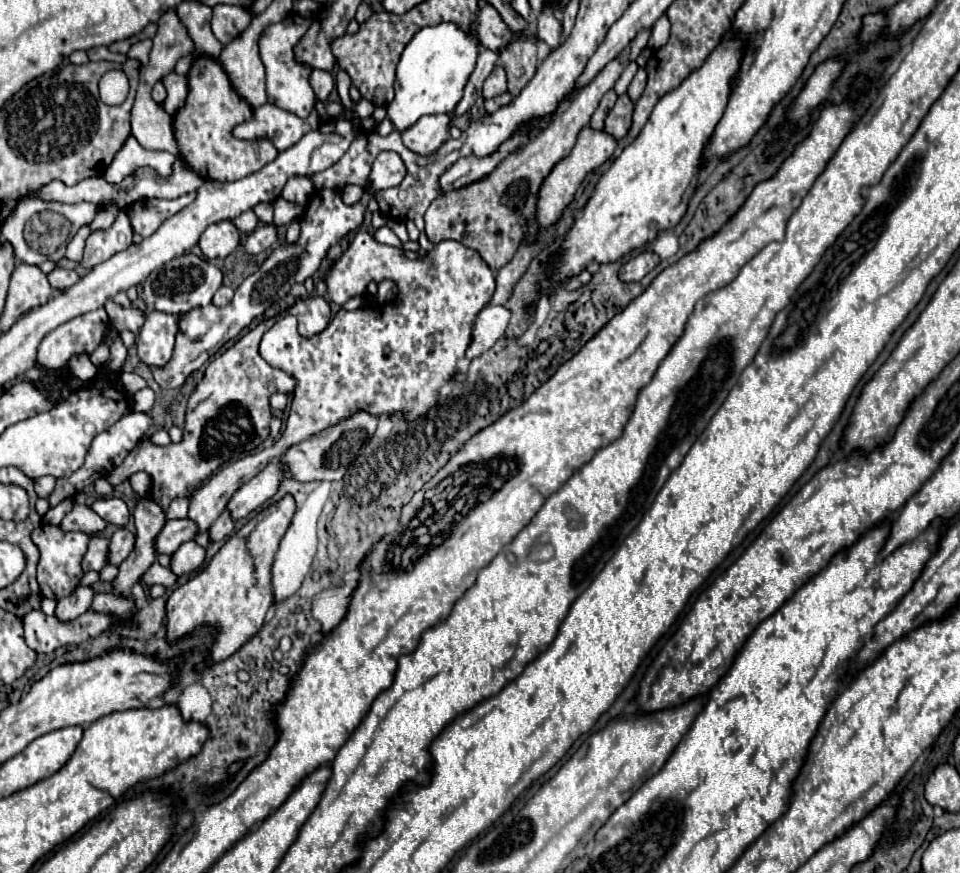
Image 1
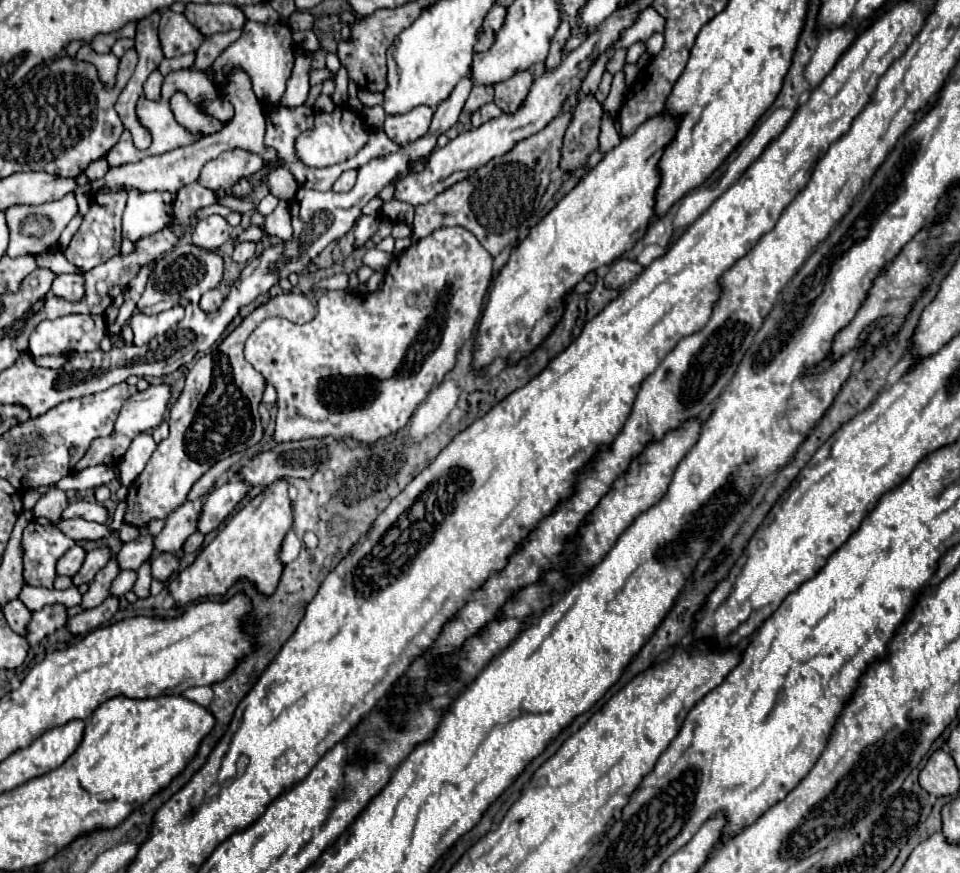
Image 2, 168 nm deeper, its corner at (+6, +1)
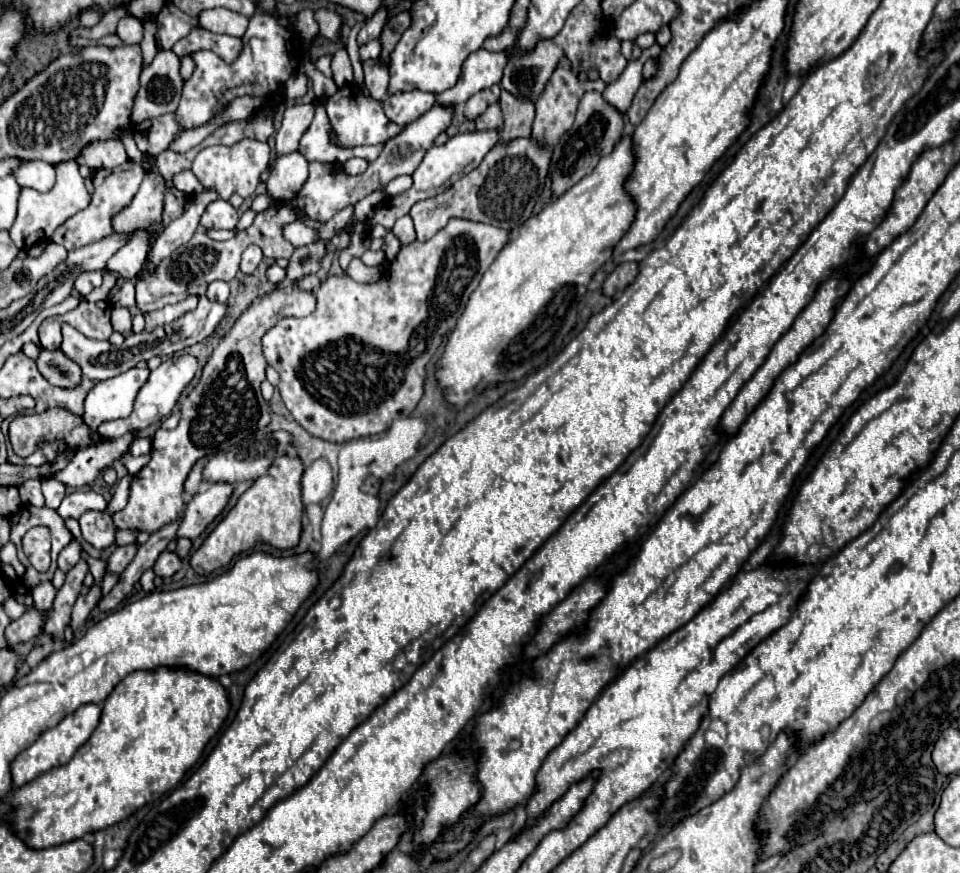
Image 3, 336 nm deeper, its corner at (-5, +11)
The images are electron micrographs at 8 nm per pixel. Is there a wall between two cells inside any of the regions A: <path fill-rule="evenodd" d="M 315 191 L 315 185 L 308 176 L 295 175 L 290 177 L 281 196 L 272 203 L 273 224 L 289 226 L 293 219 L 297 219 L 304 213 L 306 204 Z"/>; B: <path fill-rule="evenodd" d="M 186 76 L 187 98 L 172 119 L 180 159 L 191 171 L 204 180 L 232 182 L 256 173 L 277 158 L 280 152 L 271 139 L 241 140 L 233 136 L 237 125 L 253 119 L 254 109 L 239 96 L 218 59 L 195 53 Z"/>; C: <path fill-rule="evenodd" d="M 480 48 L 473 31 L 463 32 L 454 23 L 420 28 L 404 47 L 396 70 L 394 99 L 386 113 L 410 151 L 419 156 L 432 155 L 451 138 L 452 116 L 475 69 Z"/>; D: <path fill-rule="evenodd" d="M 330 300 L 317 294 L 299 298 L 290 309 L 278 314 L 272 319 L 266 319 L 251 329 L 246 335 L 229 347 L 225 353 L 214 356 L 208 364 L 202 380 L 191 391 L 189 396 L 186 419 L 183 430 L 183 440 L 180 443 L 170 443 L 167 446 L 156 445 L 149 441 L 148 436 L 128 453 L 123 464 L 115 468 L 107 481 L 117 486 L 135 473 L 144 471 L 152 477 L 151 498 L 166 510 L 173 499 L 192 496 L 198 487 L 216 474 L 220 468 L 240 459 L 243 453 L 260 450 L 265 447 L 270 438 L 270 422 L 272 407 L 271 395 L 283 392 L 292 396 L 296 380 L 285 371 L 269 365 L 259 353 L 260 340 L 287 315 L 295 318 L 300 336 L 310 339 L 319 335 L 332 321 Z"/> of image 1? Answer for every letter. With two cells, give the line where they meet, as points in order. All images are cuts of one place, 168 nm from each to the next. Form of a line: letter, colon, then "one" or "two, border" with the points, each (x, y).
A: two, border (281, 196), (289, 201), (305, 204)
B: one
C: two, border (451, 116), (448, 113), (427, 114), (401, 132)
D: one

